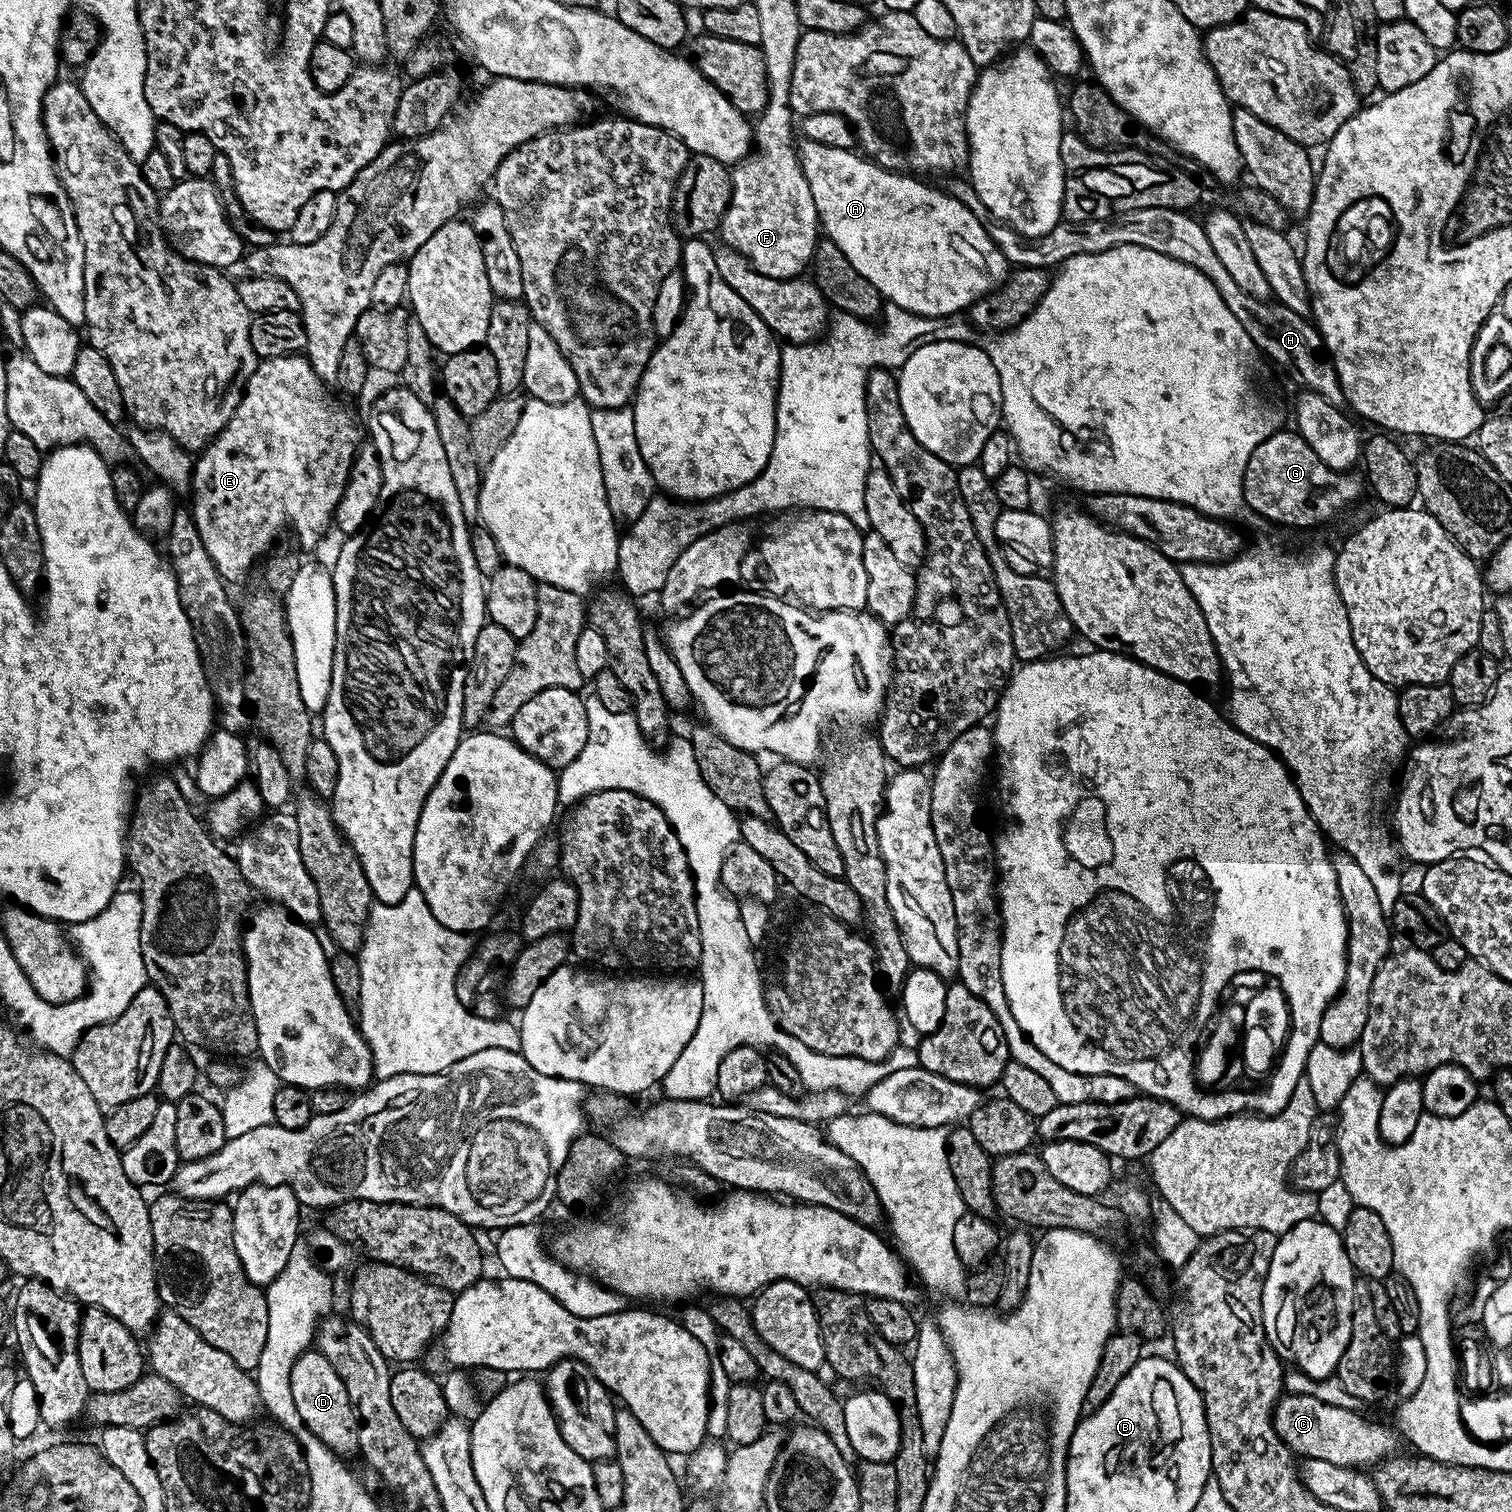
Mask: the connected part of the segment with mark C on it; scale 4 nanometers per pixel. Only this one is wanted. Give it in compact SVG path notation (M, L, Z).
M1284 1394L1272 1409L1272 1425L1278 1438L1282 1438L1284 1445L1297 1457L1364 1470L1368 1468L1367 1464L1376 1466L1395 1457L1396 1447L1402 1440L1391 1427L1374 1424L1362 1416L1359 1411L1330 1406L1316 1397Z

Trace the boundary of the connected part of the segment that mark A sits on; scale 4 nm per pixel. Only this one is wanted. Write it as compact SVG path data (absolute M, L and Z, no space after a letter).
M801 139L797 143L797 153L799 164L803 170L804 176L810 186L810 191L816 205L817 216L819 225L825 234L825 237L845 254L846 258L850 261L850 266L861 274L862 278L866 278L868 282L876 290L880 296L891 304L898 305L912 316L924 316L942 318L944 316L952 316L965 311L970 308L976 300L981 297L987 296L991 291L995 291L1006 281L1010 271L1010 265L1005 255L998 250L998 246L990 238L987 225L981 222L982 219L977 213L969 210L966 205L954 198L951 193L947 191L940 191L920 180L919 177L909 173L891 172L886 168L881 167L880 164L874 163L872 160L864 157L861 153L853 149L834 148L834 146L824 145L816 141Z

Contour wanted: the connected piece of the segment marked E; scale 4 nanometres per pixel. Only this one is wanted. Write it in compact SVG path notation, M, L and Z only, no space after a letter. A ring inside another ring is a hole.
M297 354L295 356L279 356L273 360L260 360L251 369L251 372L252 377L249 378L248 385L244 388L244 397L237 402L236 409L231 409L228 421L224 423L224 428L220 433L212 439L207 448L195 457L192 469L192 486L190 489L192 521L196 524L198 538L202 538L202 546L206 546L206 554L210 554L218 574L224 580L225 585L228 586L242 583L251 574L256 559L259 556L264 558L269 555L270 549L277 543L277 541L275 542L276 535L287 524L292 527L293 534L300 539L301 545L299 544L299 547L301 549L312 548L319 542L320 535L327 530L328 524L330 528L333 523L336 515L336 504L342 498L344 483L348 481L348 471L353 458L356 456L356 450L362 443L360 428L356 425L355 418L328 393L329 385L321 380L319 374L312 369L312 364L308 361L307 355Z

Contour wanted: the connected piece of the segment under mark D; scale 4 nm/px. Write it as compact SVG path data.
M309 1350L294 1362L290 1370L290 1391L294 1393L294 1407L302 1418L305 1428L312 1433L332 1452L341 1458L348 1458L358 1448L358 1430L360 1422L356 1419L356 1407L350 1402L350 1394L346 1394L346 1386L342 1378L330 1366L319 1350Z

